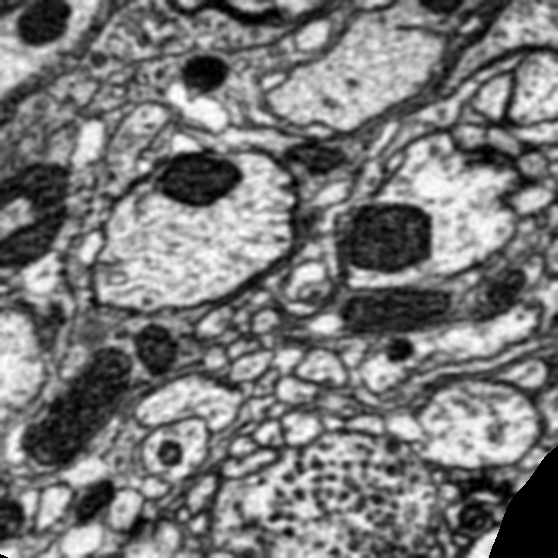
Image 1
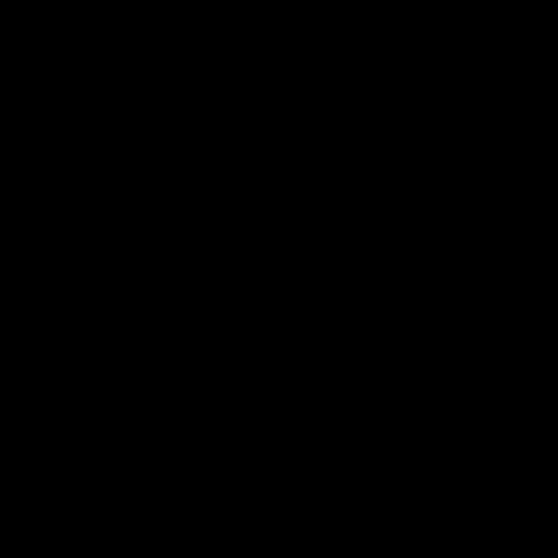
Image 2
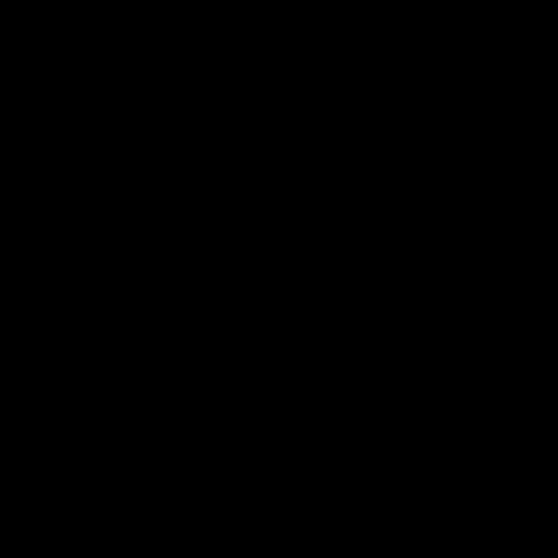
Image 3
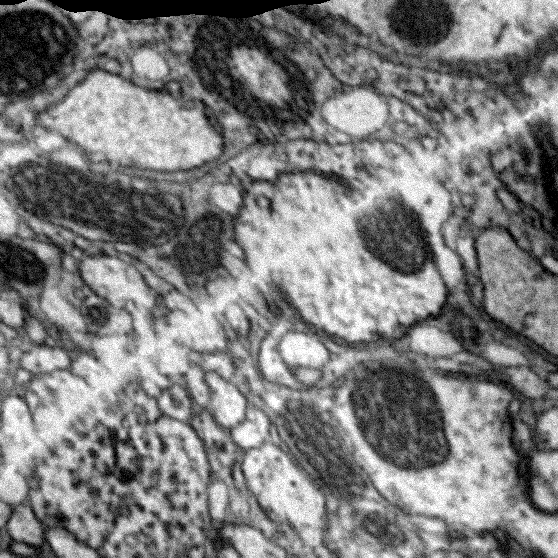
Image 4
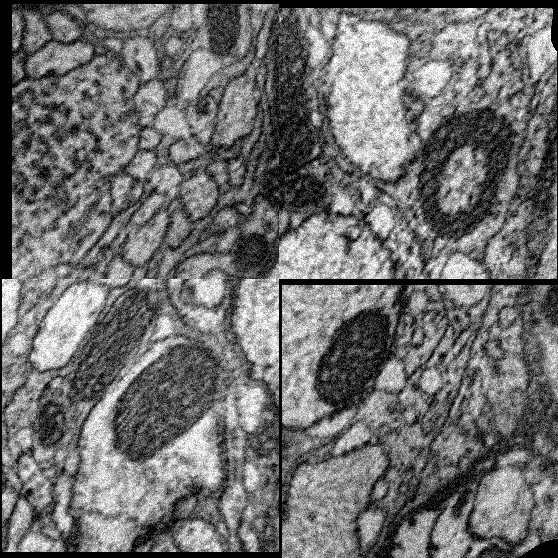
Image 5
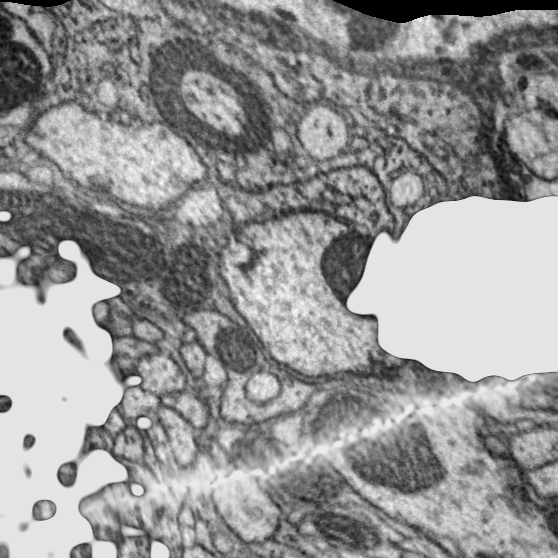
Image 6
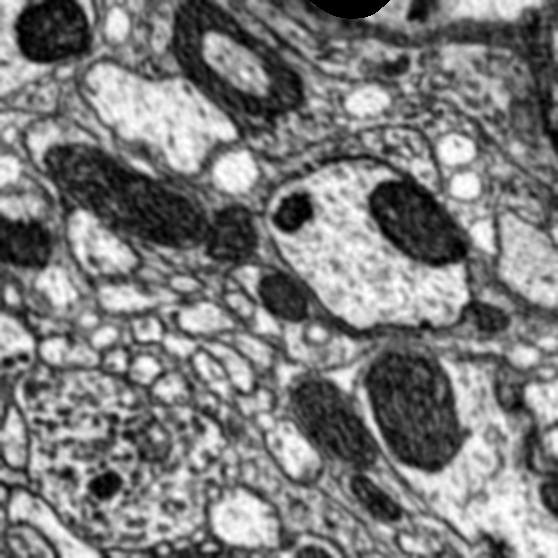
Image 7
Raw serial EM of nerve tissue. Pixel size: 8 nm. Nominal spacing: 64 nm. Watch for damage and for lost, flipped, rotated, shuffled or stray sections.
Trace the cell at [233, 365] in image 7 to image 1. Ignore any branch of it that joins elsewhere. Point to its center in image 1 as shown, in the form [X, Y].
[322, 366]

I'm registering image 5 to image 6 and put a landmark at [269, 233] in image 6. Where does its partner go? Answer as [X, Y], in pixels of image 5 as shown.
[369, 260]

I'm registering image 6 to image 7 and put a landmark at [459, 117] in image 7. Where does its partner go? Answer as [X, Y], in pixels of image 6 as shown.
[410, 153]

